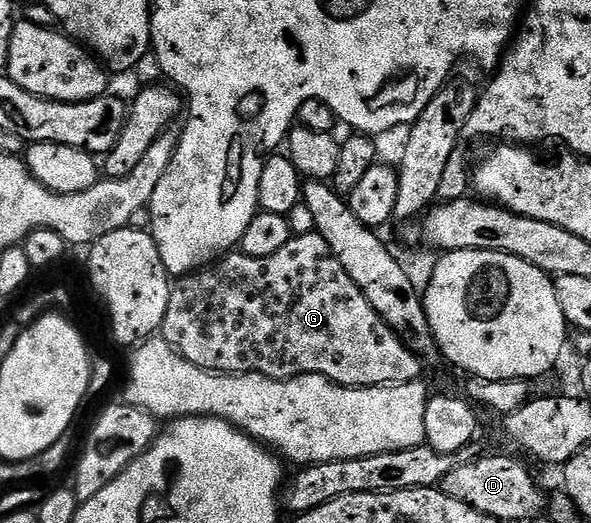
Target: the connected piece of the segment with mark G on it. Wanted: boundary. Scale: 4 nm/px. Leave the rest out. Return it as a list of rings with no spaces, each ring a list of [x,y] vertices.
[[[316,232],[294,236],[290,242],[283,244],[283,248],[279,248],[279,252],[275,252],[275,256],[256,258],[240,252],[230,252],[206,267],[184,275],[174,285],[171,292],[171,300],[167,304],[167,316],[163,316],[159,334],[166,342],[171,343],[184,358],[191,360],[191,364],[199,364],[199,368],[213,370],[216,374],[262,374],[268,378],[283,379],[298,378],[304,374],[322,374],[327,380],[347,387],[398,386],[418,381],[422,377],[421,370],[423,371],[423,364],[415,356],[415,352],[411,352],[411,348],[407,348],[407,344],[399,340],[399,336],[383,320],[383,316],[379,316],[379,312],[375,312],[375,308],[367,304],[367,296],[359,292],[359,284],[355,284],[355,280],[347,276],[343,264],[339,264],[331,248],[327,248],[327,240],[323,240],[323,236],[319,236]]]

